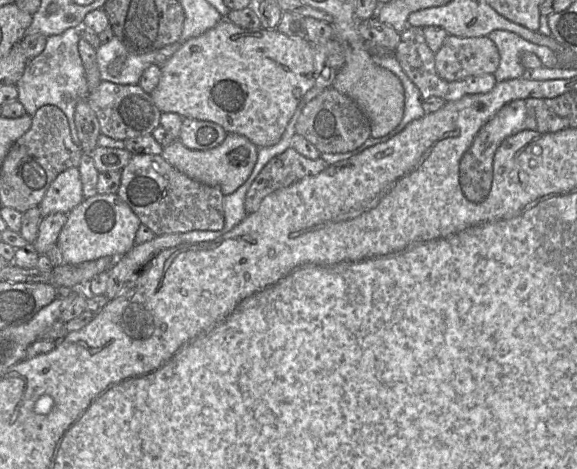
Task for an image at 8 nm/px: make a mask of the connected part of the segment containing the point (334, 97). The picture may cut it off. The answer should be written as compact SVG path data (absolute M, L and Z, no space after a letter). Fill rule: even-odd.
M327 88L306 104L299 116L295 134L303 136L320 153L337 154L356 150L371 137L371 125L361 108L348 96Z

